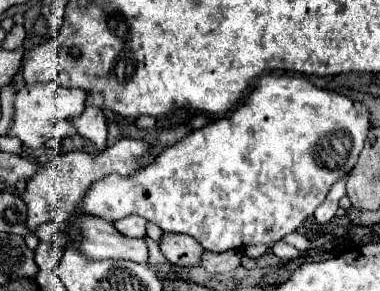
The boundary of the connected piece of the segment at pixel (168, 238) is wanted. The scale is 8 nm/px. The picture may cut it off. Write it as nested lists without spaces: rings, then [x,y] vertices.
[[[164,233],[160,239],[160,251],[170,263],[194,267],[194,265],[200,265],[200,255],[204,249],[188,235]]]

